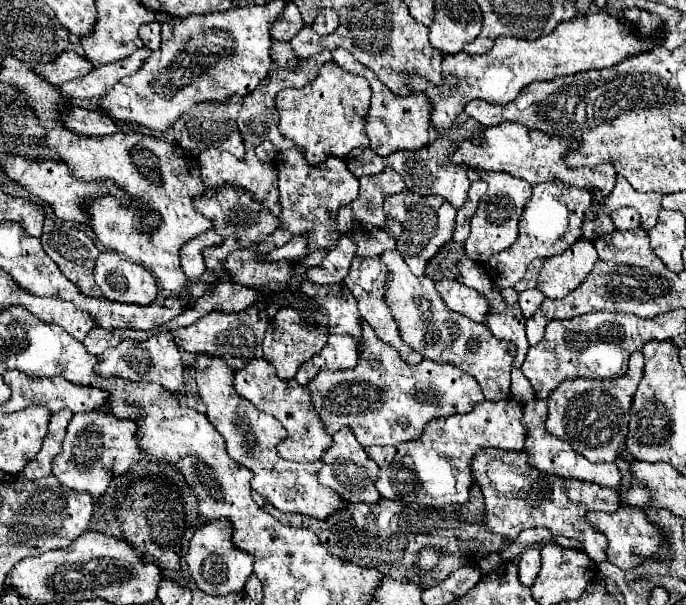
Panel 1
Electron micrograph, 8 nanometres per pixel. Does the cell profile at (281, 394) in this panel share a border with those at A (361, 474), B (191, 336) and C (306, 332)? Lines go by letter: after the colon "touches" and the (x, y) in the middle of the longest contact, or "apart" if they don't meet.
A: touches (326, 448)
B: touches (247, 362)
C: touches (275, 370)

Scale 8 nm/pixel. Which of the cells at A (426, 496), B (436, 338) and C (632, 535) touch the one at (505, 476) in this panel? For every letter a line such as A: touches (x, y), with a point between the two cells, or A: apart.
A: touches (471, 464)
B: apart
C: touches (597, 529)

